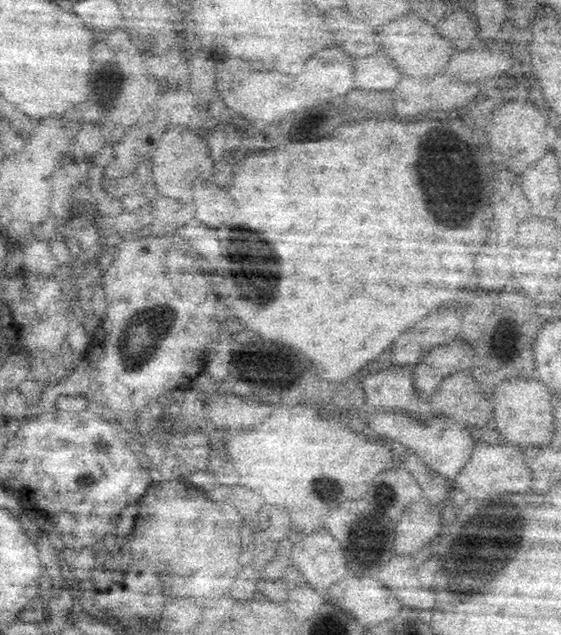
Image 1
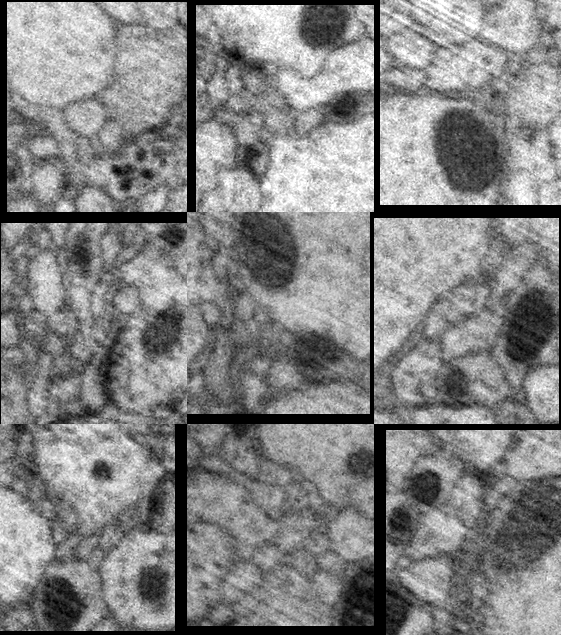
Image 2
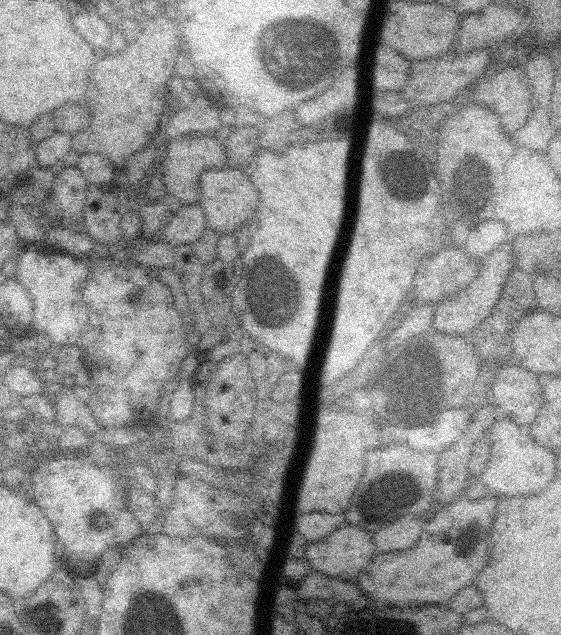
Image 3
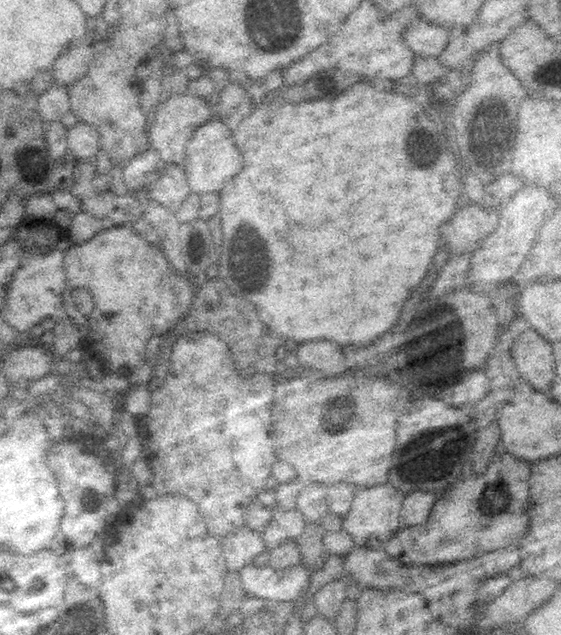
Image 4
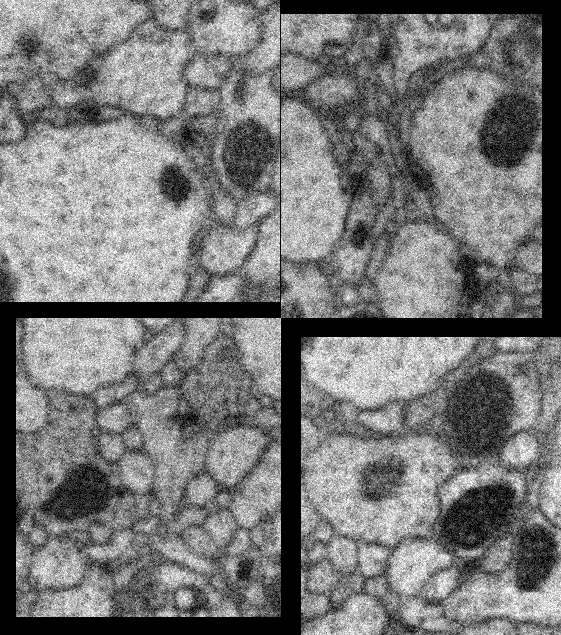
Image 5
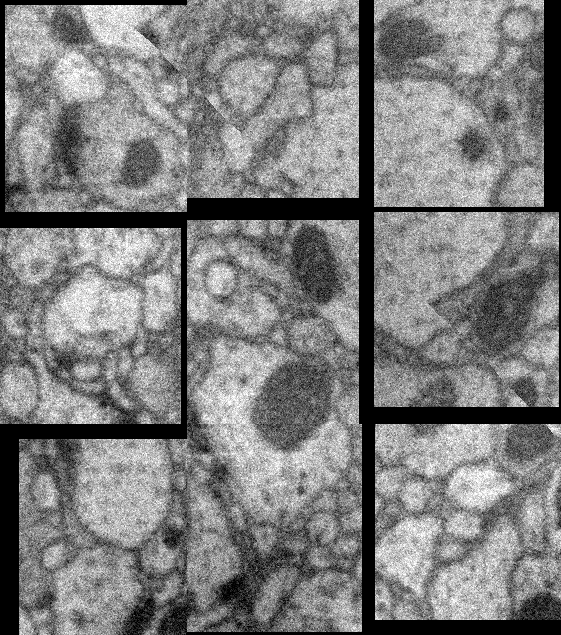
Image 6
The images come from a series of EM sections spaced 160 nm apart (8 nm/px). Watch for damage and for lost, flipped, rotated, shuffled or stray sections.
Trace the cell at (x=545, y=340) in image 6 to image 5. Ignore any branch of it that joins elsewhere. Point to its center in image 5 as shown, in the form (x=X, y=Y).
(x=520, y=453)

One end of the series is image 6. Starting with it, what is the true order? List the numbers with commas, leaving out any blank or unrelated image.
6, 5, 4, 3, 2, 1

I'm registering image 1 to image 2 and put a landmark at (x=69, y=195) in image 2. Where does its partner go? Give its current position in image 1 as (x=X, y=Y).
(x=51, y=195)

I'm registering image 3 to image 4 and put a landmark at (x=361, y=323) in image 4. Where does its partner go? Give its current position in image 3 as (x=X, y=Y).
(x=337, y=347)

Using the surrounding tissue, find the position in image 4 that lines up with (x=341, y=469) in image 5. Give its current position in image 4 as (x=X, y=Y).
(x=307, y=405)

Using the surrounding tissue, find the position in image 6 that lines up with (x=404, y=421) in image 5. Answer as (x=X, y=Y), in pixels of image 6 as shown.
(x=441, y=358)

